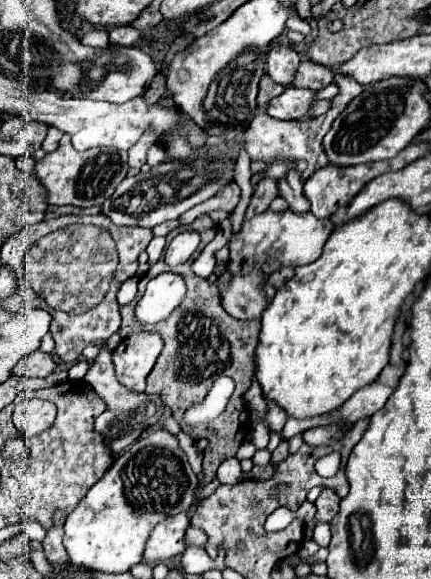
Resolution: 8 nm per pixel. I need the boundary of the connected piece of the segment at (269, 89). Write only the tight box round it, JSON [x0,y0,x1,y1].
[258,74,284,108]

